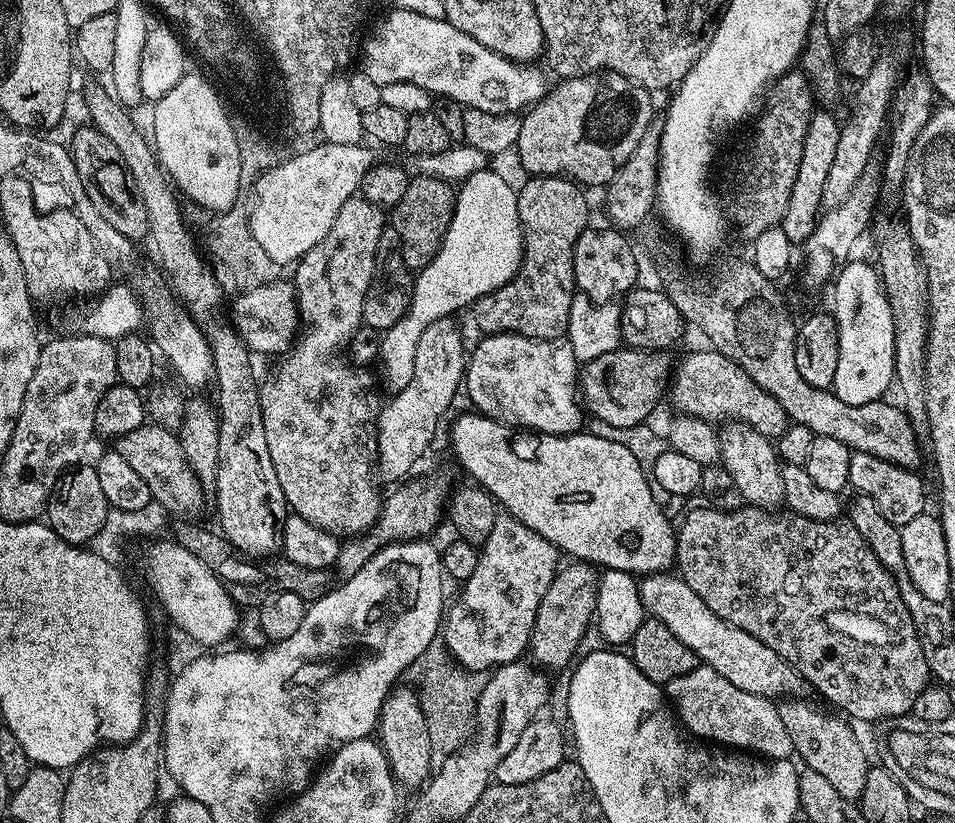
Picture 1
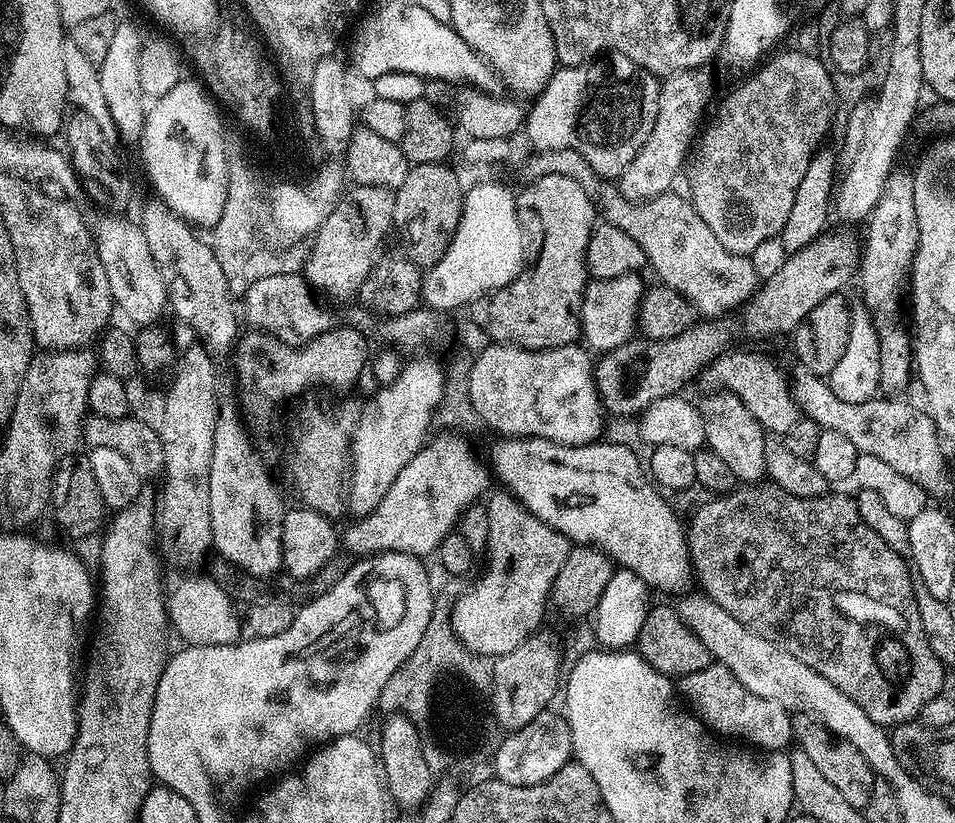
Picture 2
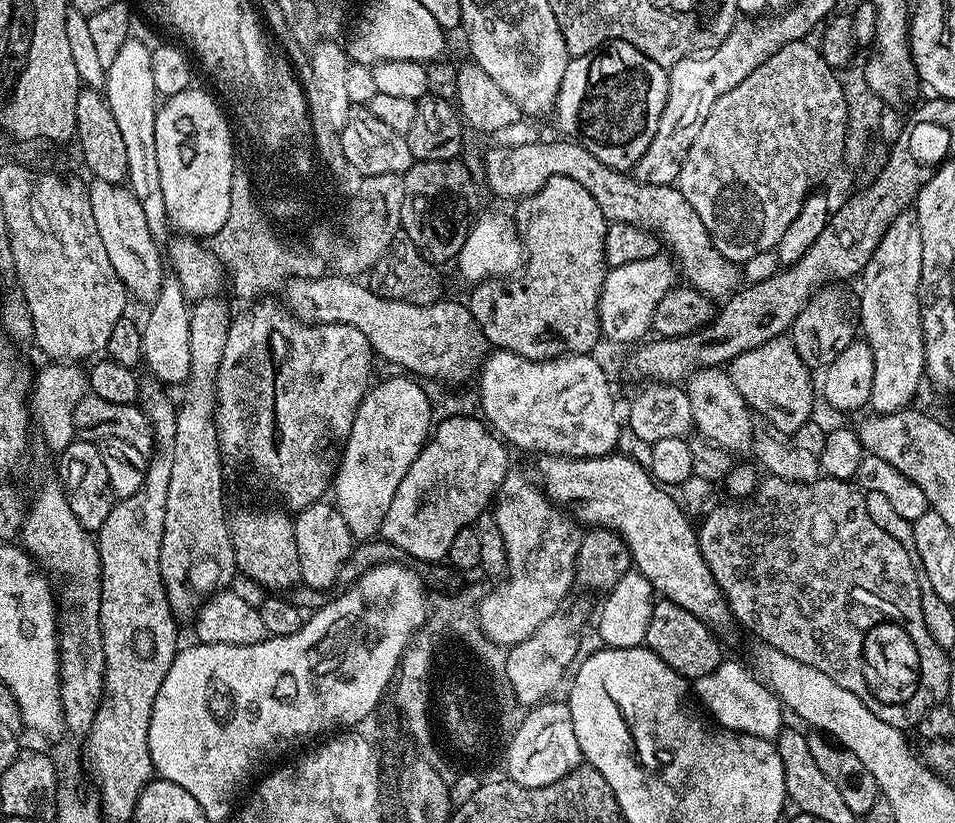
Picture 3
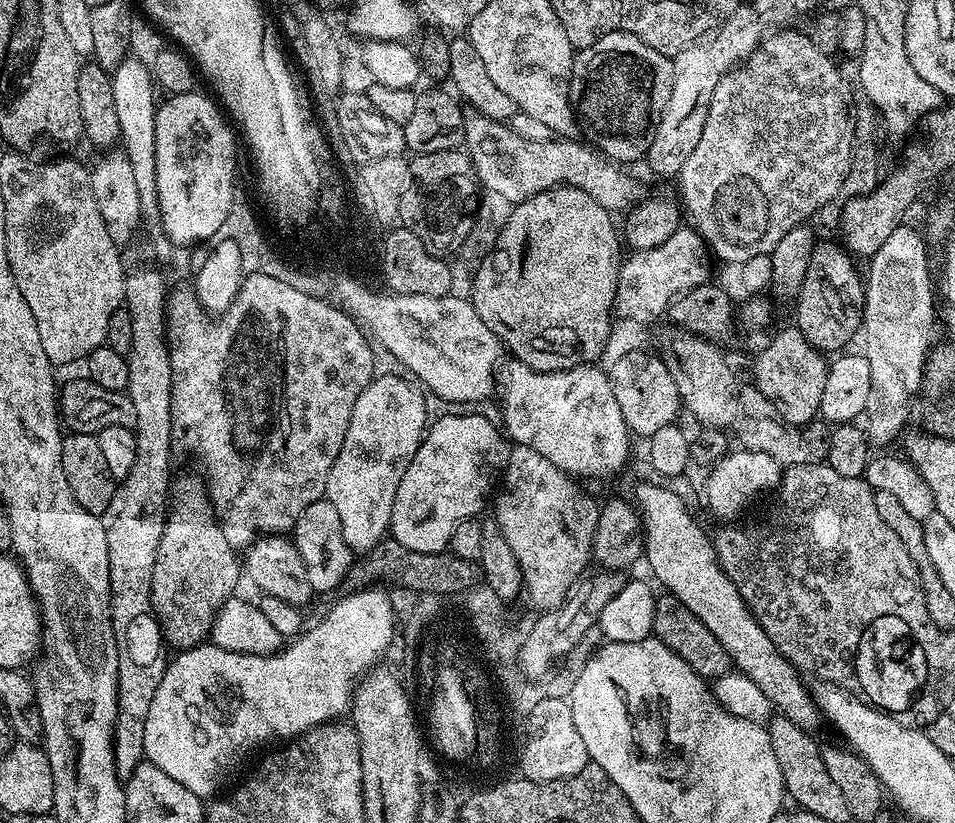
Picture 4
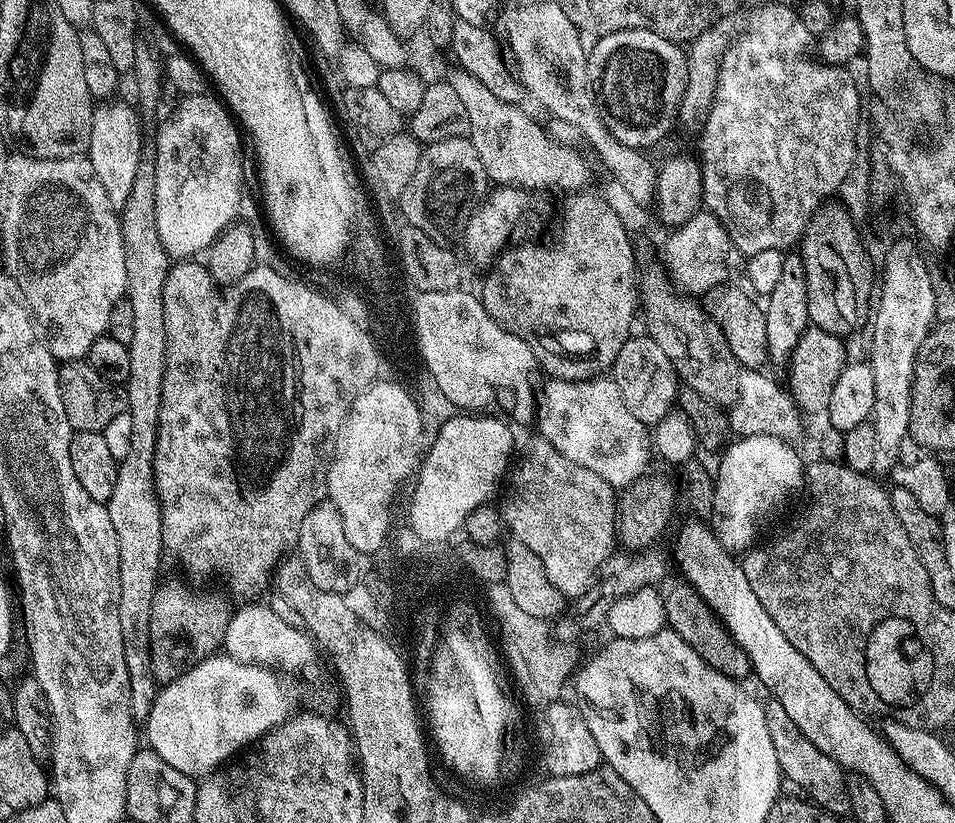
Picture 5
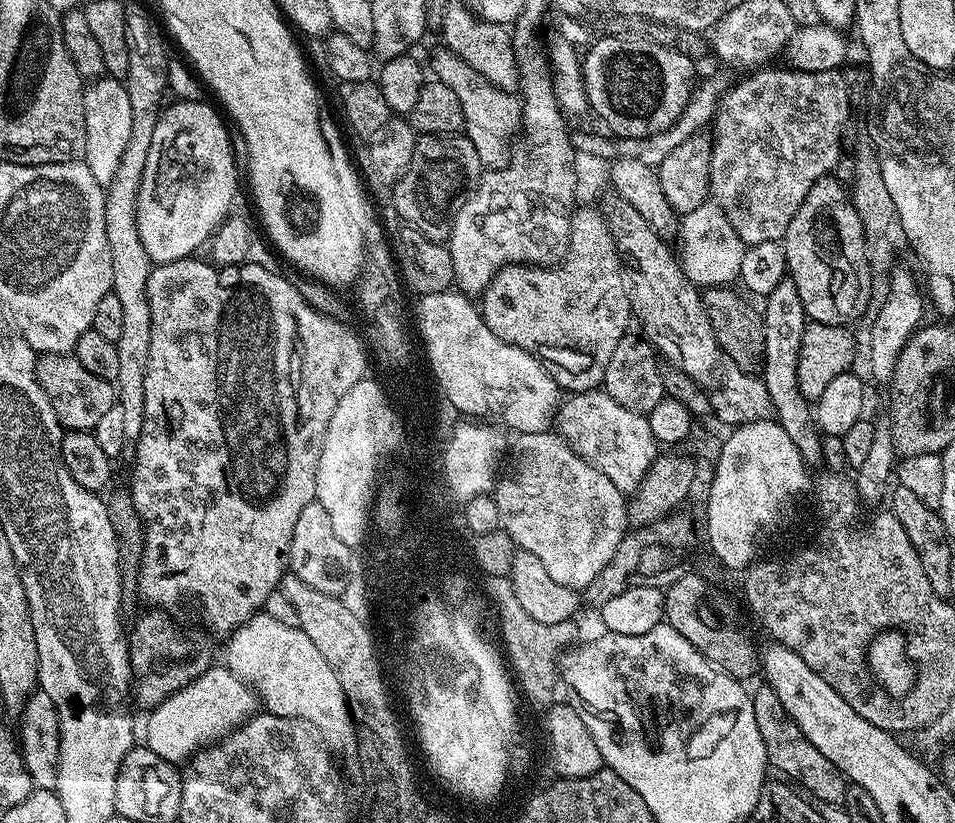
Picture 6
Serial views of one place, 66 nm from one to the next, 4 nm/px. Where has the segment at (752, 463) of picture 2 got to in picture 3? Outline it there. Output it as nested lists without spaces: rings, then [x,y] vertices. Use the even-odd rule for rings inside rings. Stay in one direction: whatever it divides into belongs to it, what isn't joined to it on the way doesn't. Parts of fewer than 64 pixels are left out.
[[[723,367],[697,368],[686,381],[686,391],[690,398],[692,423],[703,439],[731,454],[747,453],[751,449],[754,413],[742,398],[742,394],[738,394],[738,386],[734,386]]]

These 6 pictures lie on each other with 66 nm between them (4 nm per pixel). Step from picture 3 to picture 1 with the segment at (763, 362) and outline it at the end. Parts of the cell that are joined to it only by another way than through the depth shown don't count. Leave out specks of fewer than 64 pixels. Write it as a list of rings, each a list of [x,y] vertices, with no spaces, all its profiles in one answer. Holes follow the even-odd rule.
[[[692,352],[684,361],[675,365],[670,377],[670,400],[677,408],[677,413],[692,416],[695,420],[704,420],[713,426],[723,425],[725,422],[749,424],[758,434],[776,441],[789,426],[786,410],[782,410],[776,401],[758,382],[754,382],[730,358],[721,352]]]

